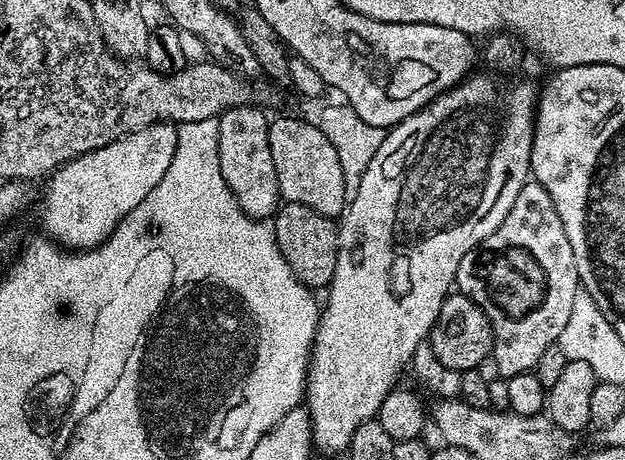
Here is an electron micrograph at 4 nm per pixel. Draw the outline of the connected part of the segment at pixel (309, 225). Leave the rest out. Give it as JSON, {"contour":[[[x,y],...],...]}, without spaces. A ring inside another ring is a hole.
{"contour":[[[286,202],[278,206],[271,222],[279,253],[283,253],[283,261],[291,265],[291,273],[295,273],[297,280],[310,289],[328,288],[335,277],[335,261],[339,253],[338,224],[326,215],[315,213],[315,209],[307,209],[307,205]]]}

